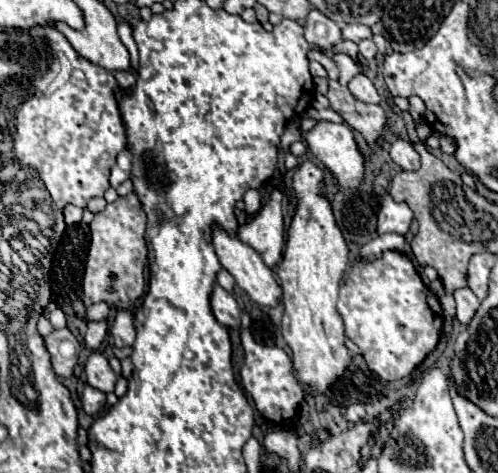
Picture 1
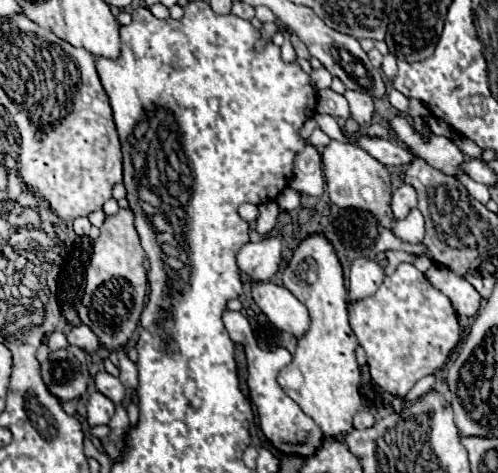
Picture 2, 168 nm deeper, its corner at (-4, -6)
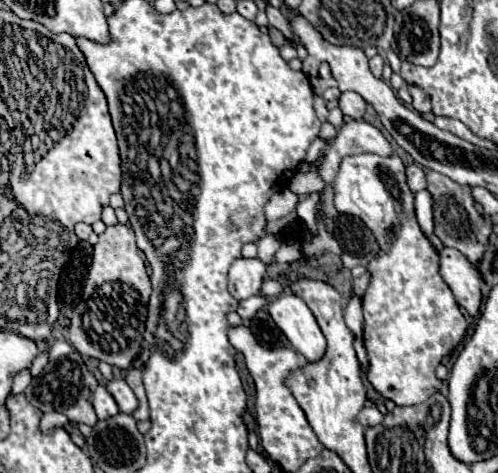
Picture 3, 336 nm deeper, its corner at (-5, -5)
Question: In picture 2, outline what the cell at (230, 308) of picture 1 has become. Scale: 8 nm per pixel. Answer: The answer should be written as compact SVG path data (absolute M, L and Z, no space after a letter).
M224 311L224 327L228 329L228 335L232 341L238 341L246 349L248 359L248 389L250 389L250 401L256 405L260 415L260 429L264 431L266 439L282 453L298 455L298 457L312 457L322 445L324 435L318 431L318 425L280 389L276 383L276 375L282 367L286 367L292 359L290 353L284 347L276 347L273 350L262 350L258 346L257 338L248 319L238 311Z

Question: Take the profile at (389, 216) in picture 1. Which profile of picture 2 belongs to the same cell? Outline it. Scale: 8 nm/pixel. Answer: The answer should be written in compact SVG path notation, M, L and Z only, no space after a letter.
M402 183L398 189L394 189L394 193L392 193L392 211L394 211L396 219L404 219L416 203L418 203L416 191L408 183Z

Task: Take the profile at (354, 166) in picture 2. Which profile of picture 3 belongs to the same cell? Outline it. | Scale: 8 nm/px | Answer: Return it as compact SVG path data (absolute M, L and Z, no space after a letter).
M367 152L345 156L333 180L333 196L335 206L339 206L341 214L359 216L365 222L381 251L379 258L371 260L367 266L373 280L363 294L363 340L369 354L367 380L381 396L393 400L397 406L413 406L425 402L433 392L441 388L441 382L435 378L435 368L441 364L441 358L463 340L467 322L449 286L439 276L439 254L415 222L413 194L407 190L405 184L405 166L399 156L383 158Z

